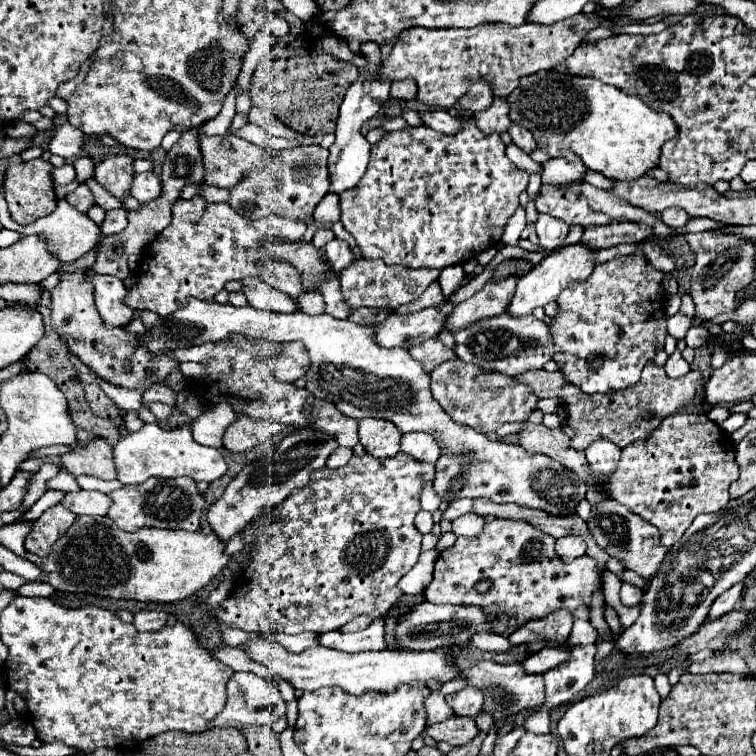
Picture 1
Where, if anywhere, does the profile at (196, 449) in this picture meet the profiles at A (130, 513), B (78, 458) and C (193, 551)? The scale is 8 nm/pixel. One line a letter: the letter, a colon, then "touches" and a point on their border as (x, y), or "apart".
A: touches (162, 477)
B: touches (113, 462)
C: apart

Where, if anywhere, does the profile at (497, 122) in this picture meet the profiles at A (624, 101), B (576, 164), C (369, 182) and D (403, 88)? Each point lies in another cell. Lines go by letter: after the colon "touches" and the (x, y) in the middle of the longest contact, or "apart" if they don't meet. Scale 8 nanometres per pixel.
A: touches (508, 110)
B: apart
C: touches (483, 131)
D: apart

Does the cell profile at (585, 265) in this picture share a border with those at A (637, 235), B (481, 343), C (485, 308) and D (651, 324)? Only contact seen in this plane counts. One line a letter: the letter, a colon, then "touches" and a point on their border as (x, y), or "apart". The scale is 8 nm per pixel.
A: touches (586, 246)
B: touches (516, 317)
C: touches (512, 294)
D: touches (575, 282)

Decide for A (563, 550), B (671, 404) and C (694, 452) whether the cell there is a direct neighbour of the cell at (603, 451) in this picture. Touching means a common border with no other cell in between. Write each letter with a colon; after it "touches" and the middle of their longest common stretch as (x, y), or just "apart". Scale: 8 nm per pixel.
A: apart
B: touches (605, 439)
C: touches (616, 466)

